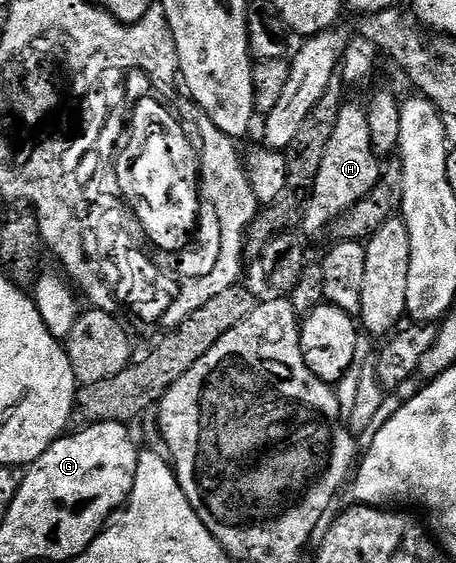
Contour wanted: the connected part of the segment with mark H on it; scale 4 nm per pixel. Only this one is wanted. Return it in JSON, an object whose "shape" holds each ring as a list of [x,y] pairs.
{"shape":[[[342,105],[339,120],[335,120],[335,132],[327,140],[327,152],[323,152],[323,164],[319,164],[319,176],[315,176],[313,190],[301,212],[299,230],[302,235],[321,234],[330,229],[333,221],[347,208],[351,208],[381,179],[382,163],[379,155],[373,150],[369,116],[364,105]]]}

